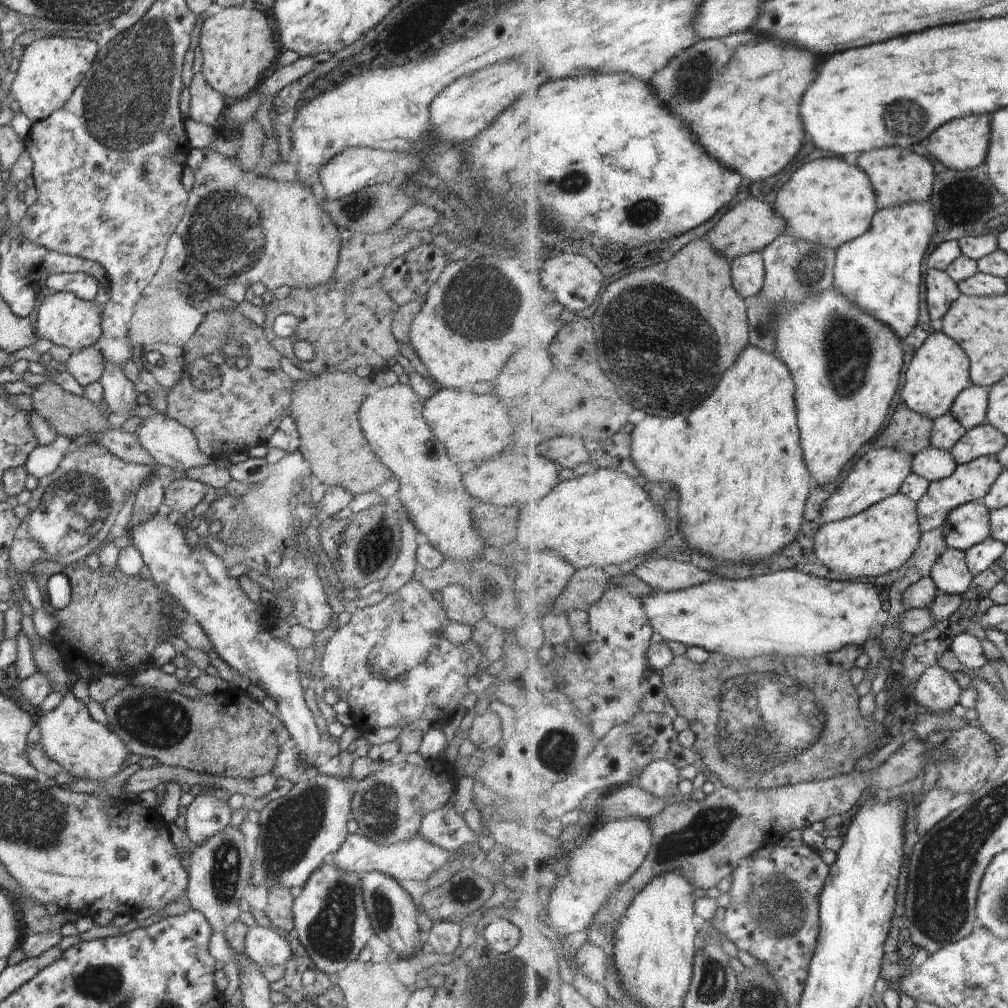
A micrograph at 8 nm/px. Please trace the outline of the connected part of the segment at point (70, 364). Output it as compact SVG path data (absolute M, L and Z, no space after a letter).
M96 345L89 346L81 351L73 352L66 361L66 368L80 386L88 386L101 379L105 371L105 358Z

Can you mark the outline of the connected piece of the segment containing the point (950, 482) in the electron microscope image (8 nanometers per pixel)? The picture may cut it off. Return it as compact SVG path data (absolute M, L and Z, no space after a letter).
M984 455L971 463L959 465L959 470L946 480L931 483L928 494L922 500L919 500L919 513L923 532L942 529L948 522L952 512L957 508L974 501L983 502L1005 469L1003 462L997 455Z

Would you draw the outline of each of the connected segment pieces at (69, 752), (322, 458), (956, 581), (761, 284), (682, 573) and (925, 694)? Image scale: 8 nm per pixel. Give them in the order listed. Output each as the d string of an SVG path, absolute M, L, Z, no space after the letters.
M71 691L62 697L62 702L53 710L39 714L36 724L40 727L40 744L44 752L55 760L64 770L82 780L106 780L116 776L126 768L129 748L103 721L98 721L90 714L91 707L84 706Z
M342 371L317 375L318 378L293 382L291 416L302 440L303 457L310 463L314 478L326 487L342 487L353 497L377 491L394 476L371 449L359 423L360 405L366 395L375 392L376 385L372 378Z
M952 547L940 557L932 574L940 592L955 595L968 592L975 577L967 561L967 551Z
M763 253L744 255L733 262L735 285L748 301L757 297L765 287L767 264Z
M666 557L646 561L636 567L635 574L654 588L655 592L679 591L704 584L715 577L710 572L702 570L702 566L698 568L696 564L690 566L688 562Z
M939 665L929 668L915 684L914 700L934 713L952 713L962 700L962 686L958 684L953 672L949 672Z

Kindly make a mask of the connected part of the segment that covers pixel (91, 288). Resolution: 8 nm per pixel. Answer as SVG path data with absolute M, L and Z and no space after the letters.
M83 272L50 275L43 283L56 293L74 293L85 301L94 301L100 287L99 282Z

